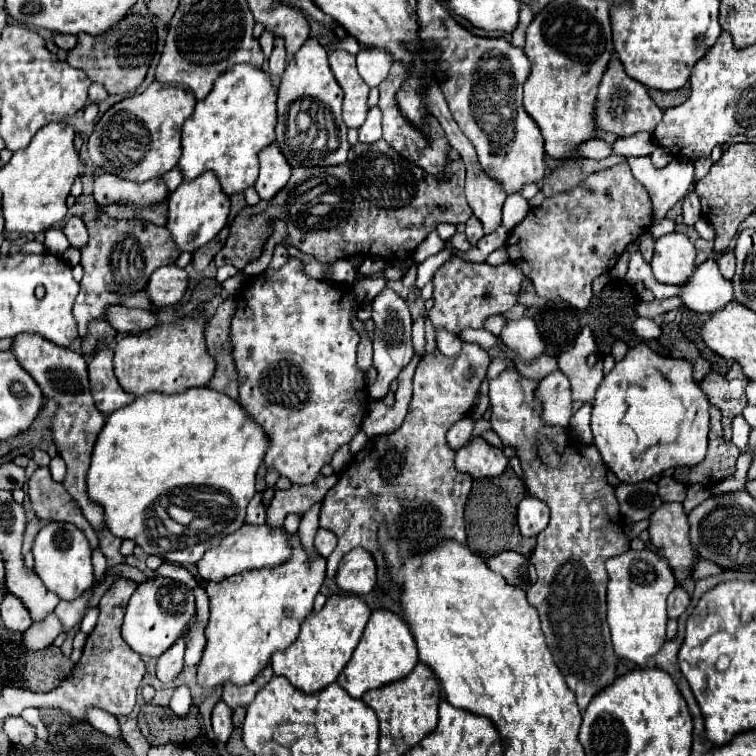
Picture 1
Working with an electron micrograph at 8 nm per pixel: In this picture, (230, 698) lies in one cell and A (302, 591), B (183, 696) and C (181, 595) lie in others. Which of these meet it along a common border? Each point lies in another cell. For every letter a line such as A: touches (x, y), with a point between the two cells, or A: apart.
A: touches (246, 685)
B: apart
C: apart

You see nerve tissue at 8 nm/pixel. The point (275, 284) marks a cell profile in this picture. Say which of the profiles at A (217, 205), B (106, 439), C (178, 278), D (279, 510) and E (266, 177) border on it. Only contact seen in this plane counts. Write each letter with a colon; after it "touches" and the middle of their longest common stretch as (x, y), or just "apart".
A: apart
B: touches (258, 424)
C: apart
D: touches (307, 484)
E: apart

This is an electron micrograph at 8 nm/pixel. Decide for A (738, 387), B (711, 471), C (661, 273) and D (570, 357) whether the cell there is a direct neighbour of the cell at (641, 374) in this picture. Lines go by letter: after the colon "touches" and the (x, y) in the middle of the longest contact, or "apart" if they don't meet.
A: touches (704, 393)
B: touches (707, 443)
C: apart
D: touches (597, 388)

